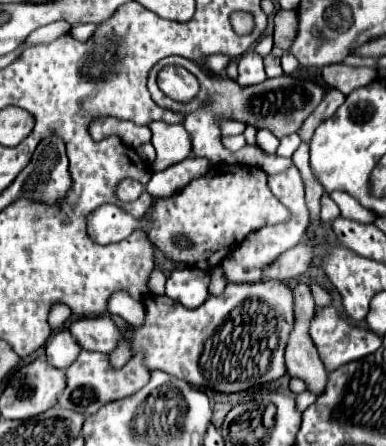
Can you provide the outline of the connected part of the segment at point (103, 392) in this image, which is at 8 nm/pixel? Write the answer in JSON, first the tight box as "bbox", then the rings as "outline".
{"bbox":[59,351,151,415],"outline":[[[81,351],[79,357],[75,359],[75,363],[67,369],[67,387],[65,387],[63,395],[59,397],[59,405],[85,413],[85,415],[93,415],[105,403],[129,397],[135,391],[139,391],[147,383],[149,375],[151,375],[151,371],[145,367],[143,355],[133,355],[127,365],[123,365],[121,369],[115,369],[109,363],[109,355]]]}

